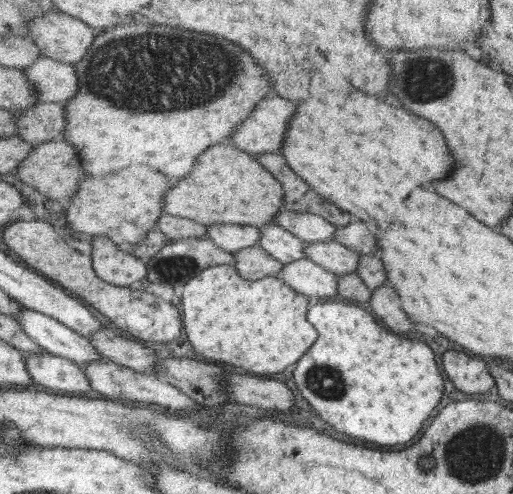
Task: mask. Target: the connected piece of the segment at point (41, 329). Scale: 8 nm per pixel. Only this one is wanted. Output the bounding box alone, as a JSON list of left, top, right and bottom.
[17,308,108,367]

